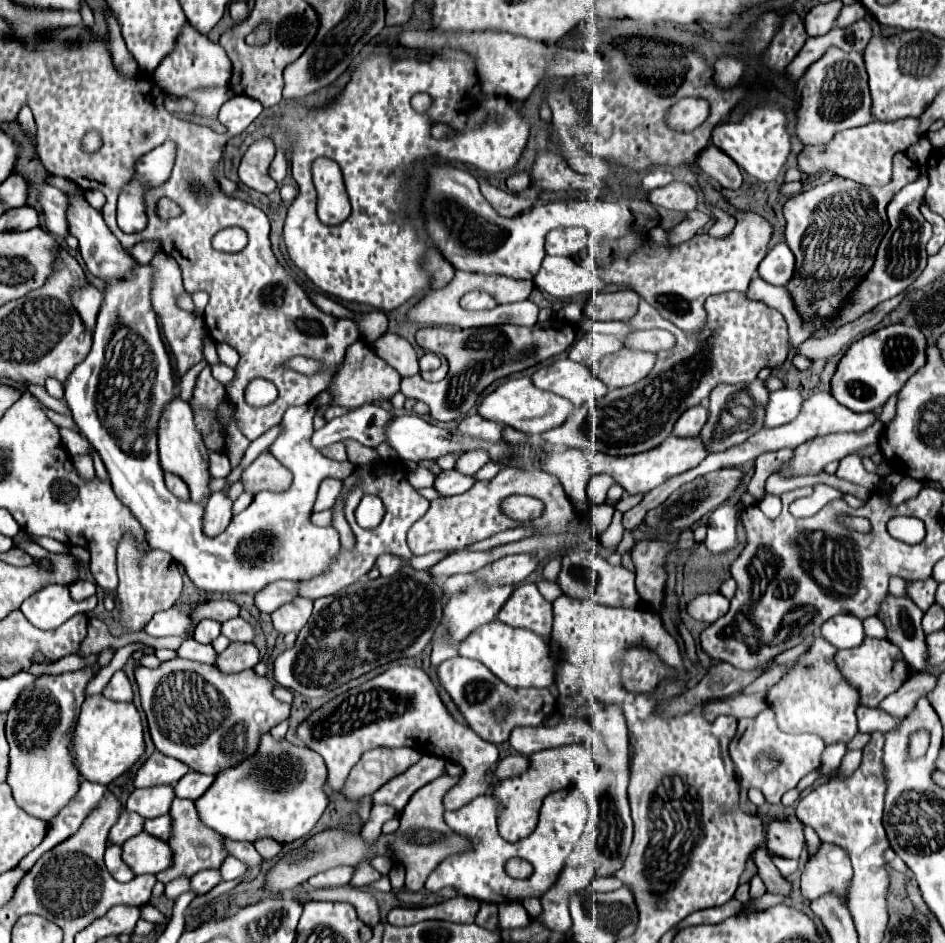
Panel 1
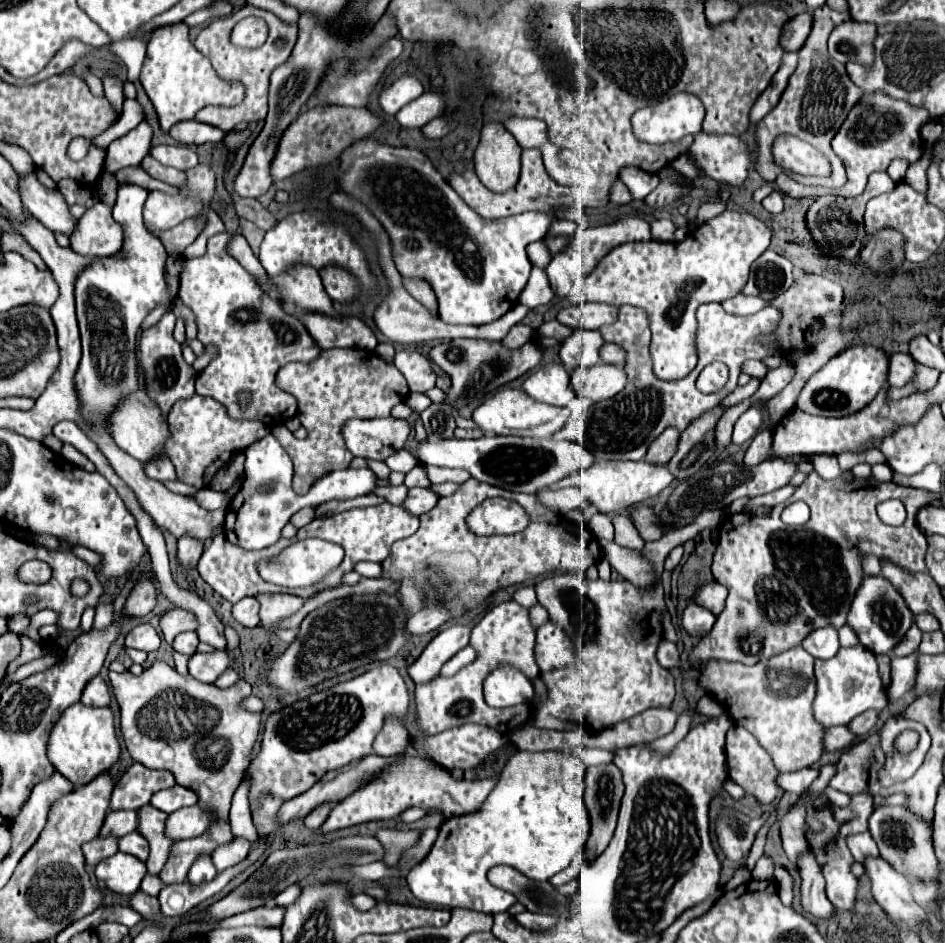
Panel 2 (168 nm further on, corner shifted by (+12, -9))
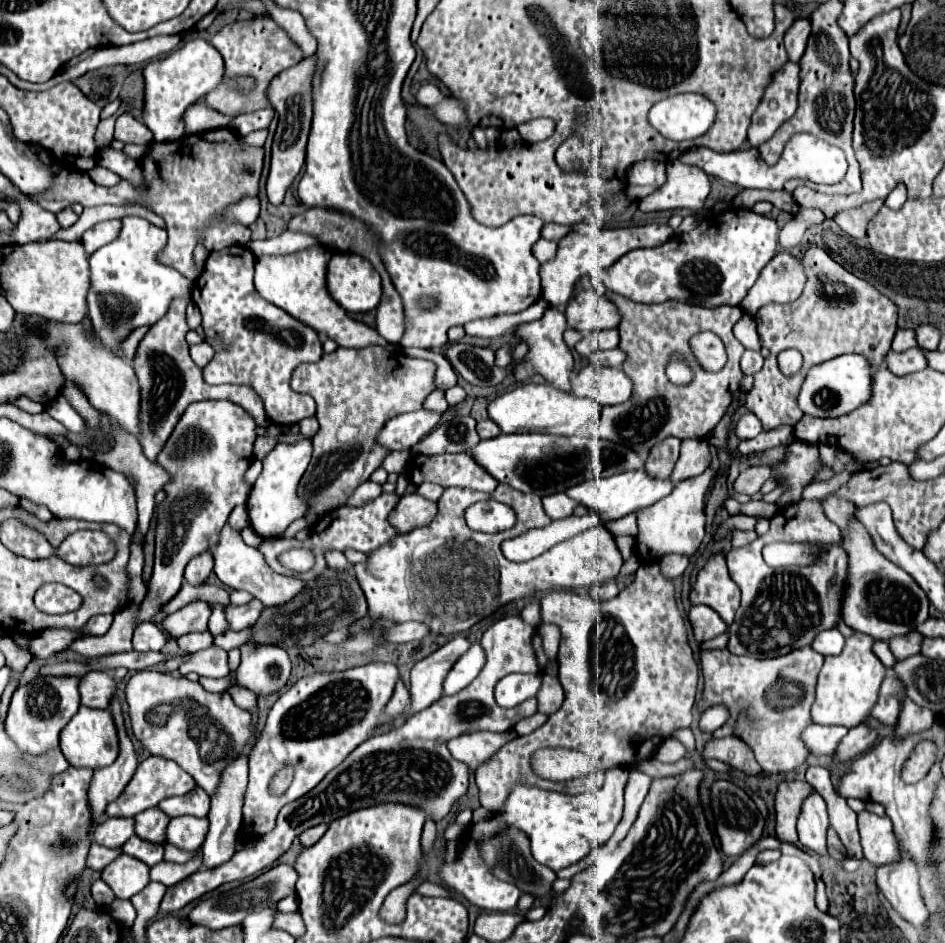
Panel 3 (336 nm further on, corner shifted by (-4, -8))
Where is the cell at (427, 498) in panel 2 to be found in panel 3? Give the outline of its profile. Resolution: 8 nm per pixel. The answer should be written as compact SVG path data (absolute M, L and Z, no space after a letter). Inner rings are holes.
M406 494L400 498L392 514L392 522L396 530L400 530L402 534L408 530L426 526L428 522L432 522L436 514L438 514L438 502L432 502L420 494Z

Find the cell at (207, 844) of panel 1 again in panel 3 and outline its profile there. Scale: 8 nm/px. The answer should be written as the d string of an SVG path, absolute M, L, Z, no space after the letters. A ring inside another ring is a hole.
M148 808L146 812L140 812L134 820L136 820L136 836L148 842L166 844L166 828L168 828L170 816L166 816L158 808Z

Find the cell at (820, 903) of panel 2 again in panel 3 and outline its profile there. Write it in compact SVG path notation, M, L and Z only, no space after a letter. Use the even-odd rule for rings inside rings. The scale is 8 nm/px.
M814 792L810 798L804 800L804 806L798 818L800 844L822 858L830 858L828 846L826 846L828 828L830 828L830 820L826 812L826 802L820 794Z

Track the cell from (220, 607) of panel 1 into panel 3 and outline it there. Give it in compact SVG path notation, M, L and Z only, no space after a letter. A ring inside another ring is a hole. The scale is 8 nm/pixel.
M190 602L188 606L164 618L164 630L176 638L190 632L204 632L208 618L210 618L210 610L206 602Z

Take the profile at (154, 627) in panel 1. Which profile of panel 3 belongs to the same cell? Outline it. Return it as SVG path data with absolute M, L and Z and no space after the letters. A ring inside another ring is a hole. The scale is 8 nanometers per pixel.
M146 622L134 630L132 644L134 644L134 650L148 652L148 650L162 650L166 640L168 640L168 636L164 634L164 630L160 626Z

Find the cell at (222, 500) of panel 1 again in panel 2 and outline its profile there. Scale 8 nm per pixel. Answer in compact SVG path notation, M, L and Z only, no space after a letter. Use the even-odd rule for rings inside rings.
M192 537L178 539L178 563L184 567L196 567L200 555L204 553L204 545Z

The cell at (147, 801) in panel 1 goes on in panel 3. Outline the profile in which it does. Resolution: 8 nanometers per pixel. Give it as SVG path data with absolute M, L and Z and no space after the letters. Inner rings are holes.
M106 818L94 830L94 840L108 848L120 848L134 836L134 820L132 818Z

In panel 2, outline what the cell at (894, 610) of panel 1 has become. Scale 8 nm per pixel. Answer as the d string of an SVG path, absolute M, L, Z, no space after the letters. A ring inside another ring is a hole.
M864 575L864 583L860 583L860 591L856 591L856 599L852 599L848 611L848 625L856 633L858 641L872 653L890 655L904 633L910 629L912 617L914 615L908 611L904 597L892 587L892 583L888 583L888 579L882 575Z

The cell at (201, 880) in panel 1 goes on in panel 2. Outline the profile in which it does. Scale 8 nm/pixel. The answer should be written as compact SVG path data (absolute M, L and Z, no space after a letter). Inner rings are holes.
M204 855L204 859L196 859L188 871L188 881L190 883L202 883L202 881L212 881L216 877L216 867L212 863L210 855Z

